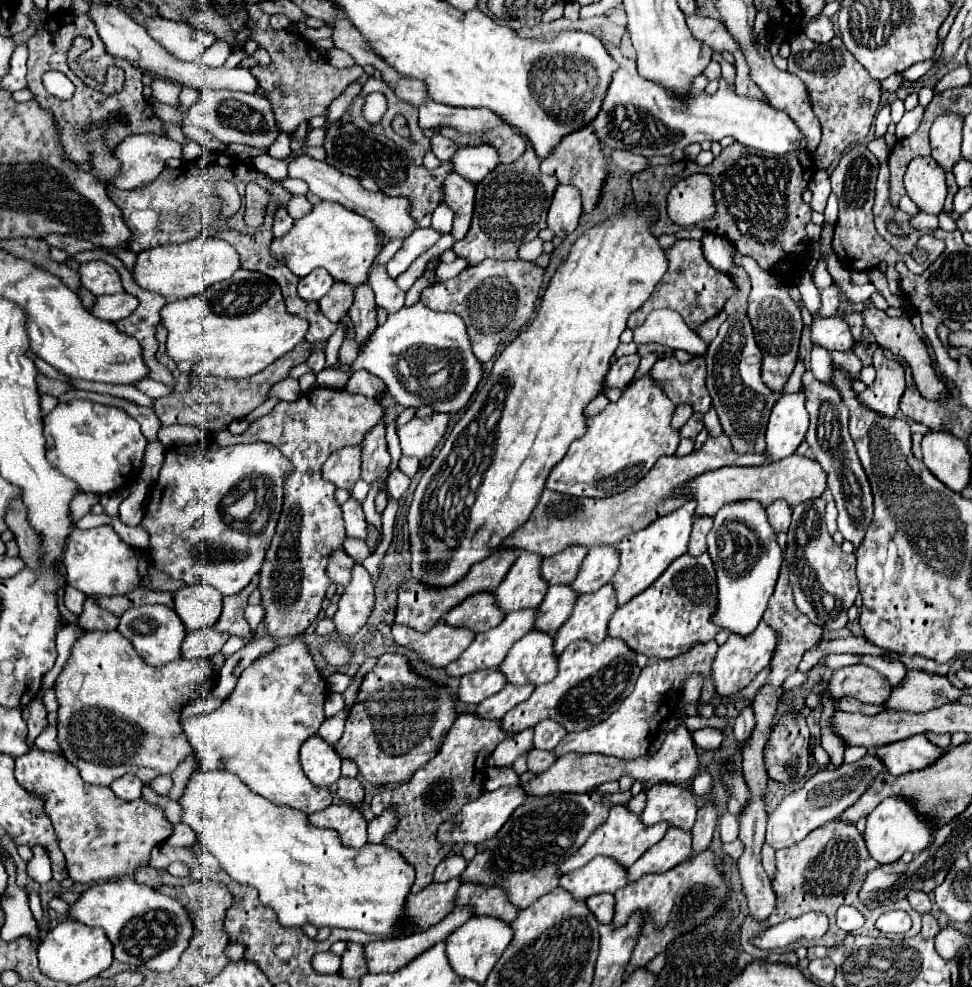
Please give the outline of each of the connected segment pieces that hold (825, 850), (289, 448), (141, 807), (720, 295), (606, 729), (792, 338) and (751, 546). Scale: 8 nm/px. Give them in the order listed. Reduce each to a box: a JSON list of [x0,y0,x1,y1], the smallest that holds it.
[[741,821,883,960],[215,387,385,639],[15,747,173,883],[627,239,735,329],[553,641,717,761],[733,250,803,391],[707,501,781,637]]

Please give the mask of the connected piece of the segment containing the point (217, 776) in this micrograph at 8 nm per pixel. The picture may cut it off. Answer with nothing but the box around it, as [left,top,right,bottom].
[179,771,415,935]

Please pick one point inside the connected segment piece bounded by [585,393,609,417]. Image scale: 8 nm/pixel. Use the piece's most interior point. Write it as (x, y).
(600, 402)

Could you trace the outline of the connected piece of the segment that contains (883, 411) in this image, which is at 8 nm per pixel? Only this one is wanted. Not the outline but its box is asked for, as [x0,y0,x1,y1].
[859,347,905,417]

